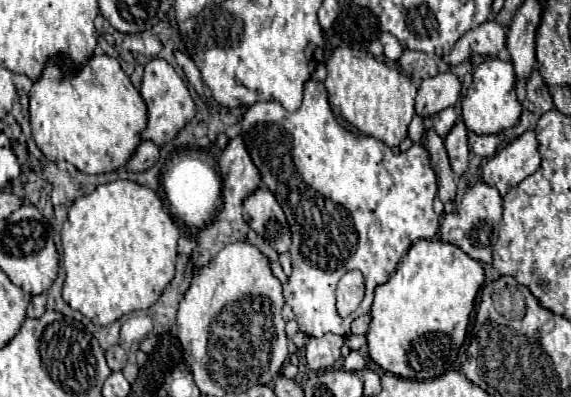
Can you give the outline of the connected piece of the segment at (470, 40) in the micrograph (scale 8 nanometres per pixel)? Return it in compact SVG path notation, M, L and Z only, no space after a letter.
M487 20L479 28L465 32L455 42L449 56L443 56L443 60L449 66L457 66L457 64L465 62L471 54L497 56L497 52L505 46L505 40L507 40L507 30L501 24L497 24L495 20Z

